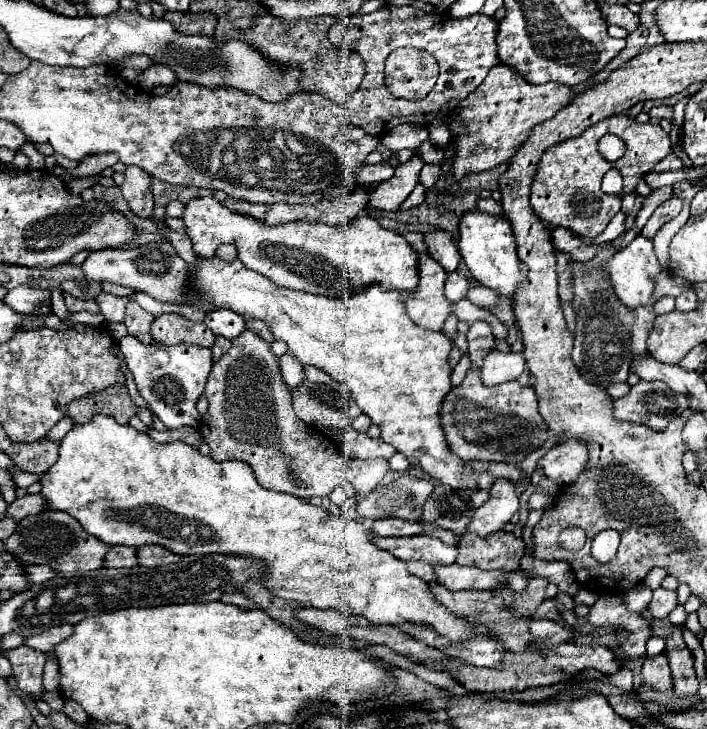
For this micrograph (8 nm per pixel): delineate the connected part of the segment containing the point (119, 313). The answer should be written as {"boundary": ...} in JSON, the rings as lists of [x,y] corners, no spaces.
{"boundary":[[[100,292],[96,296],[96,302],[98,302],[100,312],[104,314],[106,322],[122,322],[124,320],[124,298]]]}

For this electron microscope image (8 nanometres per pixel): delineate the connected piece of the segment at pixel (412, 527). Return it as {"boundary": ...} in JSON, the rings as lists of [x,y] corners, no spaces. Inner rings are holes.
{"boundary":[[[388,518],[388,520],[376,520],[372,524],[372,530],[378,536],[416,536],[422,532],[418,522],[400,520],[400,518]]]}

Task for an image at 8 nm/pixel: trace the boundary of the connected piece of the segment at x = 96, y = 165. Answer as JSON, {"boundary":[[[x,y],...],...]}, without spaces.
{"boundary":[[[102,152],[102,154],[88,154],[86,158],[82,158],[80,160],[80,164],[78,164],[78,168],[74,168],[72,172],[56,172],[54,170],[54,174],[58,174],[58,176],[62,176],[62,178],[70,178],[70,176],[92,176],[92,174],[100,174],[104,168],[108,168],[108,166],[114,166],[118,162],[118,158],[116,158],[116,154],[112,154],[112,152]]]}

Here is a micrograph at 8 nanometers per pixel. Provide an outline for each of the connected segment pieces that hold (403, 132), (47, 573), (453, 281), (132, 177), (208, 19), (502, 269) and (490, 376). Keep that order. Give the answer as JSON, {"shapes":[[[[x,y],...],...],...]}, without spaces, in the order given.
{"shapes":[[[[400,124],[392,130],[388,130],[380,142],[390,150],[390,152],[396,152],[396,150],[402,150],[402,148],[410,148],[410,150],[418,150],[418,146],[429,140],[429,132],[422,126],[412,126],[412,124]]],[[[26,566],[26,570],[28,570],[28,576],[32,578],[32,584],[44,584],[50,578],[58,576],[58,572],[52,570],[50,566]]],[[[452,272],[452,274],[448,274],[444,294],[450,302],[457,303],[467,296],[469,288],[470,282],[468,278],[460,276],[458,272]]],[[[126,166],[126,180],[120,186],[132,212],[136,212],[138,216],[144,216],[144,218],[150,218],[152,208],[154,208],[150,182],[152,182],[152,178],[146,172],[142,172],[136,166]]],[[[166,12],[164,20],[174,24],[174,30],[180,34],[190,36],[212,36],[216,26],[214,14],[180,14],[180,12]]],[[[470,212],[462,216],[458,250],[476,284],[494,290],[500,298],[506,298],[510,304],[514,302],[520,282],[526,280],[526,264],[518,258],[512,226],[504,216],[490,216],[484,212]]],[[[490,350],[480,366],[480,378],[484,386],[496,386],[508,380],[516,380],[524,370],[526,370],[524,354]]]]}

